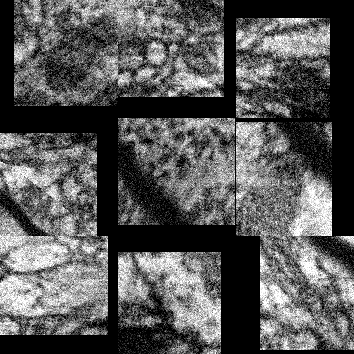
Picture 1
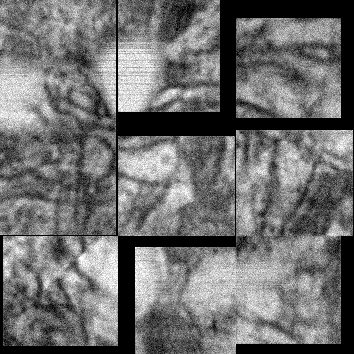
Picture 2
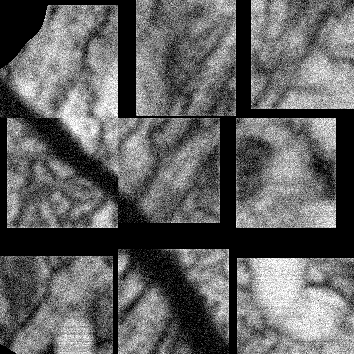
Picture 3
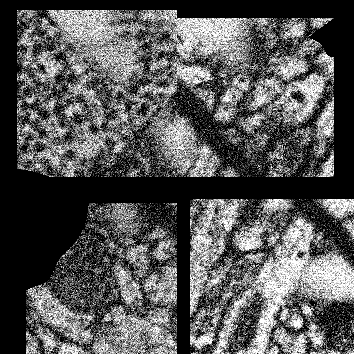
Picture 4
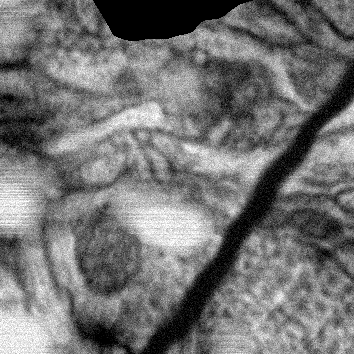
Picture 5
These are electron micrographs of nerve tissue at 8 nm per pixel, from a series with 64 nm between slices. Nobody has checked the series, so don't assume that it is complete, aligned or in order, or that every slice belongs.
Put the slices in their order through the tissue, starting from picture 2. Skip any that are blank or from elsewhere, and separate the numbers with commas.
2, 1, 5, 4, 3

